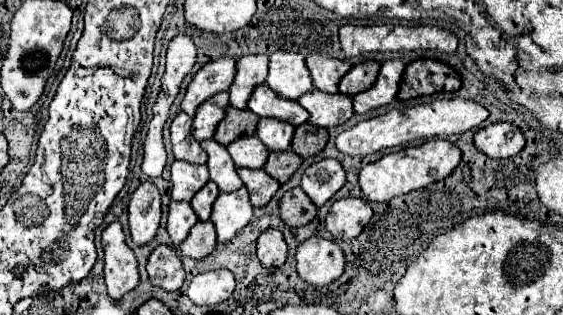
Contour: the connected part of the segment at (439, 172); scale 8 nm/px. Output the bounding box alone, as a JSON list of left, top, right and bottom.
[360,139,460,201]

